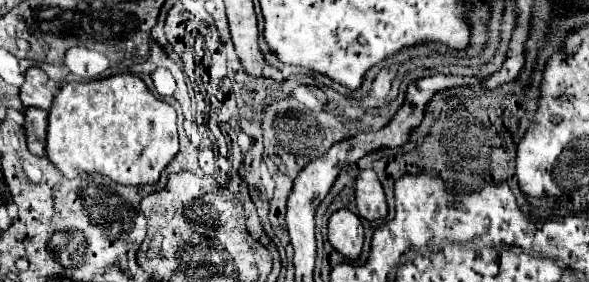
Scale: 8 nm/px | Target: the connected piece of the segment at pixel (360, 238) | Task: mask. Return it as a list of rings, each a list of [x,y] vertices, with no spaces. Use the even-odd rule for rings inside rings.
[[[338,210],[328,222],[328,240],[344,258],[358,260],[364,244],[364,228],[356,214],[348,210]]]

